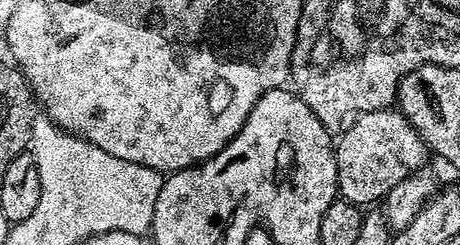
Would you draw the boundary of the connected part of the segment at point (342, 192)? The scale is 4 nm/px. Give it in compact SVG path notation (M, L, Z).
M386 109L383 111L362 111L358 118L354 121L349 129L340 133L339 138L335 143L335 150L337 152L337 189L340 198L345 199L350 205L377 205L384 200L387 193L391 193L391 189L395 189L395 185L399 185L399 181L407 181L407 177L418 174L422 170L421 167L425 163L425 158L430 158L431 152L425 146L423 137L411 125L411 121L407 121L407 117L402 115L400 110Z

